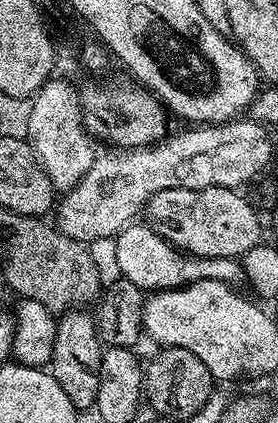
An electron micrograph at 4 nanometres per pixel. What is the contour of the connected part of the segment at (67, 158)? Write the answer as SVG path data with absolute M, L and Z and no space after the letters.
M52 79L39 88L31 101L32 111L25 140L35 152L40 167L49 175L53 187L57 191L72 189L85 171L89 171L97 156L96 142L88 133L83 119L80 90L74 89L67 81Z

